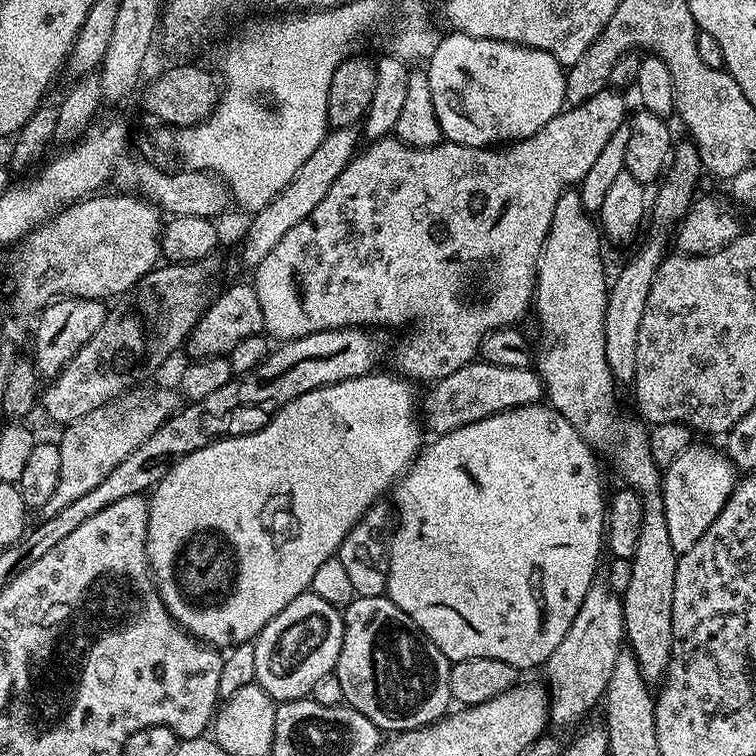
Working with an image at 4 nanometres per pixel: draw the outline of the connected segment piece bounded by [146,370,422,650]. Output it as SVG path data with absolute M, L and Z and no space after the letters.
M373 370L366 376L350 378L349 380L338 382L337 384L331 384L330 386L322 386L318 390L310 390L306 394L294 398L284 408L279 408L279 410L274 413L271 420L268 421L268 424L262 426L262 430L258 430L254 434L246 434L245 436L231 436L225 440L216 440L212 444L202 446L202 450L194 450L190 454L186 454L181 460L176 461L176 463L169 468L168 473L165 474L156 484L155 488L152 489L150 499L148 500L148 529L146 530L146 555L148 555L148 567L152 573L152 579L156 588L160 592L162 602L166 606L166 610L185 632L189 632L189 634L195 636L197 640L205 644L211 644L220 650L227 650L234 644L246 644L255 641L256 637L260 635L260 631L262 631L263 628L265 628L266 625L270 623L286 605L288 605L288 603L290 603L290 601L294 598L298 598L302 593L309 591L312 579L314 578L314 570L318 570L318 566L322 566L322 562L326 562L335 557L336 552L340 548L342 538L346 538L346 534L348 534L357 521L366 514L366 511L372 506L370 504L374 503L388 487L389 491L389 489L399 481L400 477L408 471L408 465L416 459L416 453L419 452L422 447L422 439L420 440L422 424L418 419L418 396L415 396L415 394L412 393L413 385L409 383L405 377L399 374L393 374L391 371L388 371L389 373L380 371L381 370Z

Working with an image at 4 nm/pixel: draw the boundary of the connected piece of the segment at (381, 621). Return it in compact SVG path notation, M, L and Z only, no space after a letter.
M387 595L357 596L344 605L342 615L344 637L335 673L342 686L345 704L358 710L358 714L366 714L366 718L370 718L370 722L374 722L374 726L378 726L384 734L422 728L449 711L452 700L450 662L446 654L442 654L442 650L438 650L438 646L434 646L434 642L424 636L422 629L396 603L389 600Z

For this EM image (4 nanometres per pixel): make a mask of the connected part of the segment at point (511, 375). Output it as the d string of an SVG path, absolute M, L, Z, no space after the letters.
M473 362L446 374L446 378L435 381L432 388L422 396L422 424L432 434L443 434L458 430L470 422L490 418L511 408L537 403L544 396L544 386L540 377L531 367L490 366L483 362Z

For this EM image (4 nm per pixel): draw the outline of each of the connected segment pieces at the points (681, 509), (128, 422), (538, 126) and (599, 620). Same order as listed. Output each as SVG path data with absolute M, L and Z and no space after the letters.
M698 444L689 445L689 448L664 470L662 476L661 492L670 540L677 546L696 541L721 512L739 479L736 465L723 451Z
M156 388L153 392L144 392L141 396L125 395L123 398L111 400L105 407L90 410L90 414L82 414L74 422L63 425L64 432L58 437L62 466L58 469L58 484L50 494L46 504L38 512L41 517L58 514L70 502L82 498L82 494L94 490L122 458L132 454L134 450L162 426L181 407L182 397L179 391L168 388Z
M455 30L449 31L441 39L439 46L434 50L434 54L426 62L426 75L430 82L430 102L434 104L434 114L440 123L440 130L445 141L454 144L465 144L466 146L474 146L475 148L490 148L493 146L503 146L518 140L525 140L533 136L538 130L542 130L542 126L546 126L546 122L550 122L550 118L554 118L565 107L564 99L564 78L565 69L550 54L546 54L537 48L527 48L521 44L511 44L505 40L491 40L490 38L474 38L468 36L465 32Z
M596 578L586 596L582 599L582 606L578 609L578 614L574 615L574 620L570 628L562 637L562 642L558 644L558 650L550 654L546 665L548 680L548 719L553 725L560 728L568 728L575 720L580 719L592 707L601 703L604 691L609 682L610 670L614 666L614 658L622 651L622 643L625 641L624 635L624 606L619 595L612 593L612 588L602 578Z

